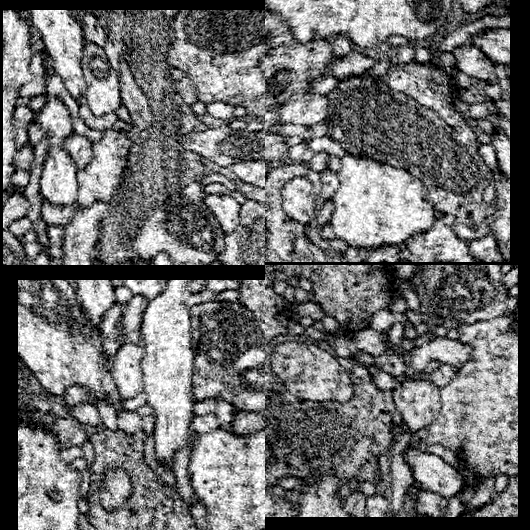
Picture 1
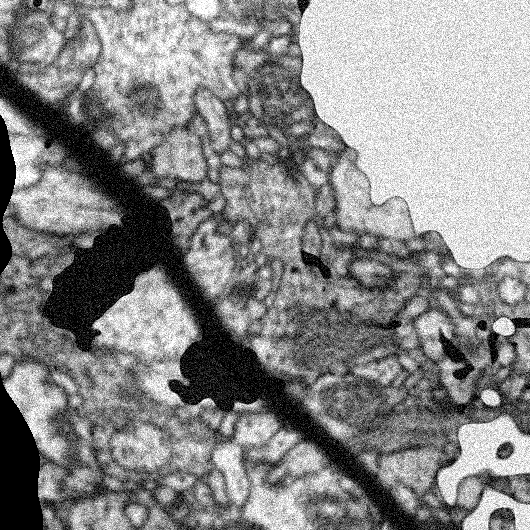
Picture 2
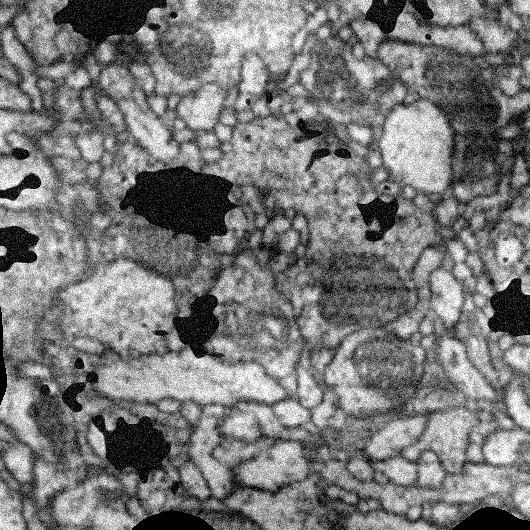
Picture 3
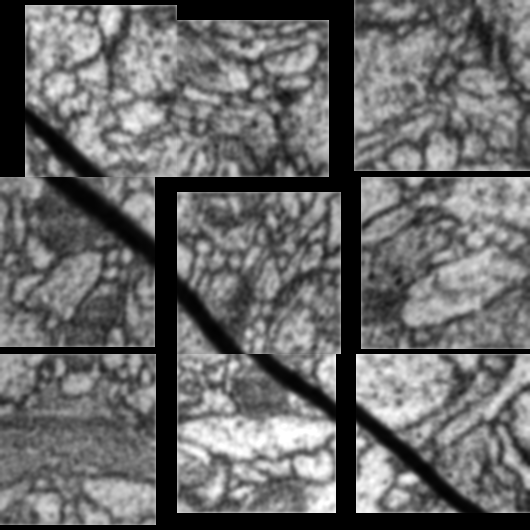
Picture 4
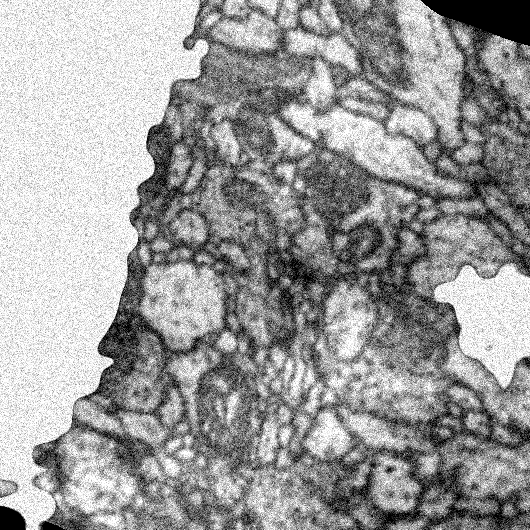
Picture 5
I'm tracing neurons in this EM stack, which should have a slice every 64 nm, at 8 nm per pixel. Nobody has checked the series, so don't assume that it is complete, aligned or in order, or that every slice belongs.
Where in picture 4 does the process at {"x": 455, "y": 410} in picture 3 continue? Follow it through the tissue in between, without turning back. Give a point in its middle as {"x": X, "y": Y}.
{"x": 130, "y": 501}

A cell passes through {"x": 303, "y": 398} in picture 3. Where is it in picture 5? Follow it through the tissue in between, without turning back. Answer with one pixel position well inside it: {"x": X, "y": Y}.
{"x": 320, "y": 88}

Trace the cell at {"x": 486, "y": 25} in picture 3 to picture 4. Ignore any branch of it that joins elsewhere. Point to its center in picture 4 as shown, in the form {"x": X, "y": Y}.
{"x": 138, "y": 119}

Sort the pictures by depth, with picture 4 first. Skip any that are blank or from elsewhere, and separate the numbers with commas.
4, 5, 1, 2, 3

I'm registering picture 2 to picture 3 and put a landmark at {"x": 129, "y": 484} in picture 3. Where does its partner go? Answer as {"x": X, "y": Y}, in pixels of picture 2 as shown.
{"x": 159, "y": 502}

